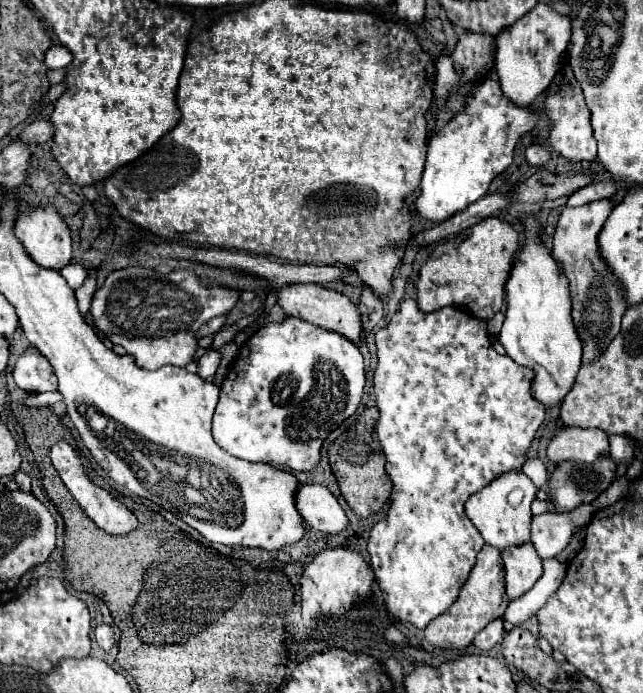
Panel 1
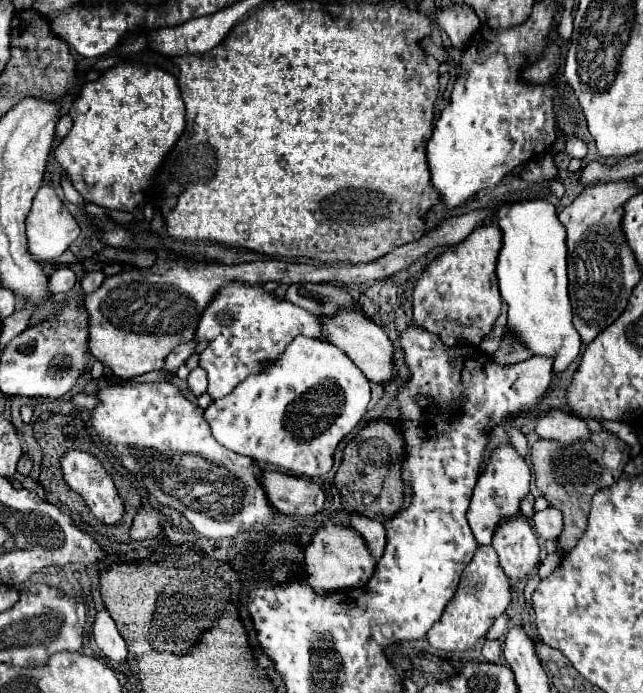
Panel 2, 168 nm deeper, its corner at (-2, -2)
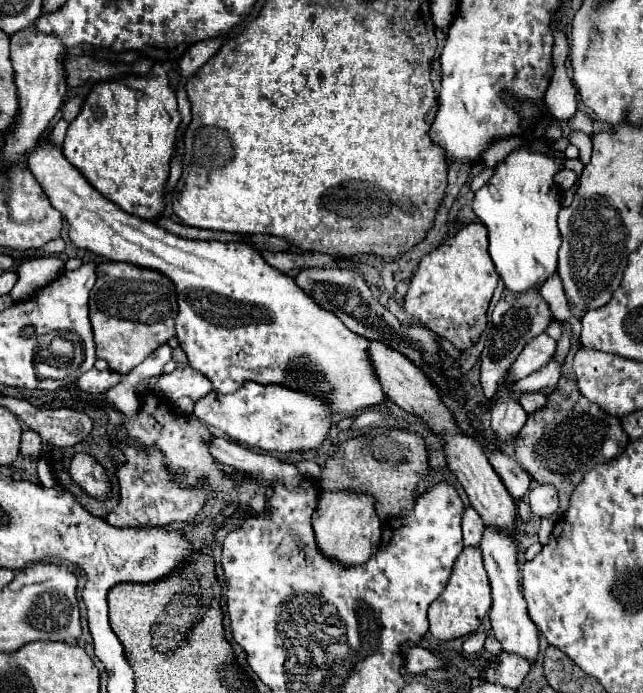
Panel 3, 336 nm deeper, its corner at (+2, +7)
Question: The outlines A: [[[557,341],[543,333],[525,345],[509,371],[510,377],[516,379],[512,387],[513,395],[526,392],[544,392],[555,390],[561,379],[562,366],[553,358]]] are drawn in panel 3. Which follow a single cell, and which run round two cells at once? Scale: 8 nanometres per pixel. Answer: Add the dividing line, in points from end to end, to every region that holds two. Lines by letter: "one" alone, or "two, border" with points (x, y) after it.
A: two, border (552, 358), (541, 367), (516, 381)

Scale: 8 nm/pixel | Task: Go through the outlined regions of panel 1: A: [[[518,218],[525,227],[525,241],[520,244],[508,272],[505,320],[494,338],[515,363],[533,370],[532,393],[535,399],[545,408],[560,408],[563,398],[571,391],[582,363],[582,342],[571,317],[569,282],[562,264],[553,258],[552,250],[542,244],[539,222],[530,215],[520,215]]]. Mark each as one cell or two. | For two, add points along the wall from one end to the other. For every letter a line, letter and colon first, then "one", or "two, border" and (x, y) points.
A: one

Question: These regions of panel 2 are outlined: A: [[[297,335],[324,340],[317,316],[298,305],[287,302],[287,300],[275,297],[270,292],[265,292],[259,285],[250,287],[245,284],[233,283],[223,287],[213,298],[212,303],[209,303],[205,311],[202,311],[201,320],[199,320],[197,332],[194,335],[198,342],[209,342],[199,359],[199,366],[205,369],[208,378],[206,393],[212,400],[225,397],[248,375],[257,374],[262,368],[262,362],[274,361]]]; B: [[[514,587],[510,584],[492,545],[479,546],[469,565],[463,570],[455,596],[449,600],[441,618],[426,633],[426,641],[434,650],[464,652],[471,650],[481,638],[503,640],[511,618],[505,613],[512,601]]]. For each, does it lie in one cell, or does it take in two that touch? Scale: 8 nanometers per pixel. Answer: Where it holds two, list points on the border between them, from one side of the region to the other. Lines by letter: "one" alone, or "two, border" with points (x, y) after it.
A: one
B: two, border (504, 614), (501, 614), (490, 625), (485, 638)

